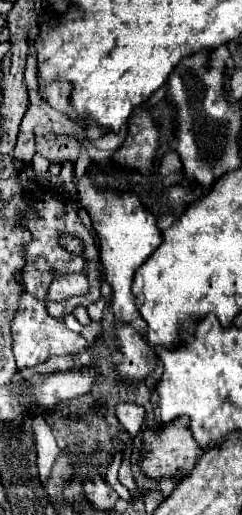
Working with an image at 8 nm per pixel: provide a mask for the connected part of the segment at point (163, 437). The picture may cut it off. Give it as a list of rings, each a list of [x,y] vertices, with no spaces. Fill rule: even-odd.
[[[176,418],[174,424],[164,426],[158,432],[144,432],[146,452],[142,470],[148,478],[158,480],[162,476],[174,476],[176,470],[192,470],[196,456],[202,452],[186,428],[186,418]]]

